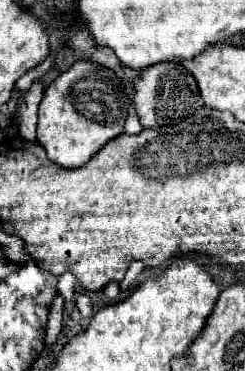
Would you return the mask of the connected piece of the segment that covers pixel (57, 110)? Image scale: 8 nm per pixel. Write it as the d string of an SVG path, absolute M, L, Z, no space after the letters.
M78 60L44 90L38 110L38 142L54 164L62 168L86 166L106 142L122 134L130 106L130 94L112 70L98 62Z

